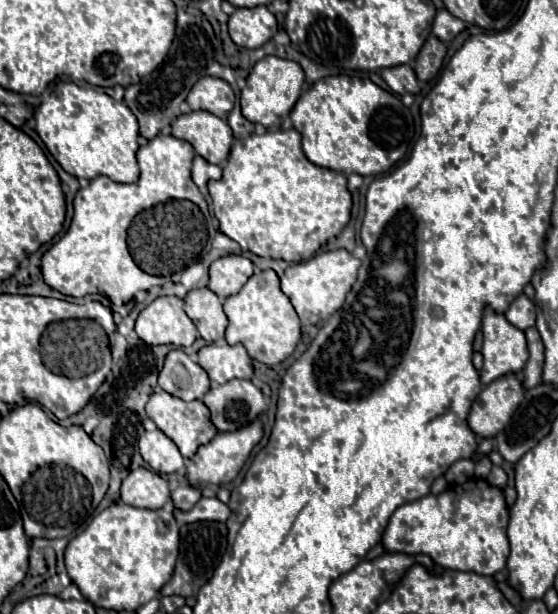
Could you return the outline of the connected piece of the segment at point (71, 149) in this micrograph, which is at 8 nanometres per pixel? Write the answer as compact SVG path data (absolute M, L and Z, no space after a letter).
M58 82L52 94L34 112L36 132L52 158L76 178L108 176L120 184L138 180L138 122L124 102L116 102L104 92L78 86L74 82Z

